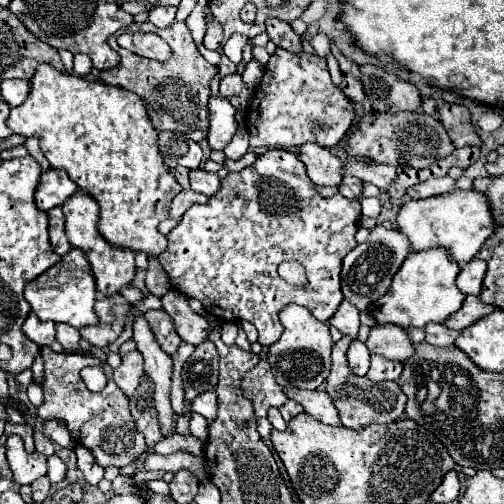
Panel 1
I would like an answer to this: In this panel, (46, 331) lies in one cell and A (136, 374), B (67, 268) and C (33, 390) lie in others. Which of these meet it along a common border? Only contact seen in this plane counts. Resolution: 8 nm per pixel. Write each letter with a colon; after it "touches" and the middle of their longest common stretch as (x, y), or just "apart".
A: apart
B: touches (42, 319)
C: apart

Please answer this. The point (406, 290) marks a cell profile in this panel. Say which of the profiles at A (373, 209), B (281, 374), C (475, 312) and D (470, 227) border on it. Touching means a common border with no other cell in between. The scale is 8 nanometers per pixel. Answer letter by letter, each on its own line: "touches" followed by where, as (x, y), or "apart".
A: apart
B: apart
C: touches (457, 310)
D: touches (437, 248)

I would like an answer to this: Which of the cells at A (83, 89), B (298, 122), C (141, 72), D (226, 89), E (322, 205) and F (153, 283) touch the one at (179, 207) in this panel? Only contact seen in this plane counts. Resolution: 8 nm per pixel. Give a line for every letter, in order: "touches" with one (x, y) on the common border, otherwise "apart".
A: touches (171, 202)
B: apart
C: apart
D: apart
E: touches (194, 205)
F: apart

